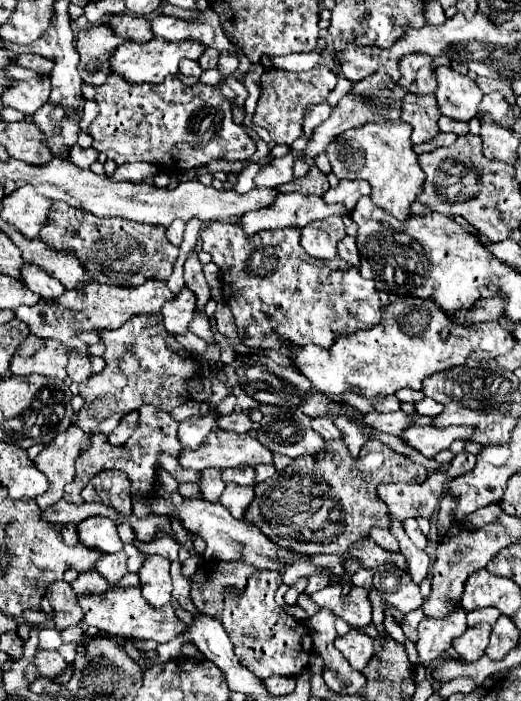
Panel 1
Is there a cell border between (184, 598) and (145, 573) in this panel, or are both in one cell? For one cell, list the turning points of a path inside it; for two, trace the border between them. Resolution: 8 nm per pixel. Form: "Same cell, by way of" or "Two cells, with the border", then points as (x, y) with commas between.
Two cells, with the border (171, 562), (170, 575), (173, 583), (173, 598)

